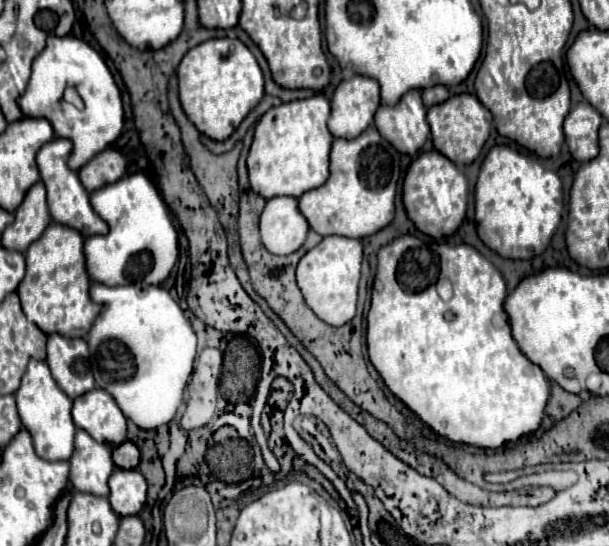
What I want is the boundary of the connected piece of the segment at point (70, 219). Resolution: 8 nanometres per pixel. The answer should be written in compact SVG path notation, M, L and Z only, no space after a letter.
M53 139L49 143L45 143L39 153L37 153L37 165L39 165L39 173L41 173L41 181L47 187L47 205L49 205L49 213L51 217L61 223L67 225L71 229L77 229L83 237L91 237L91 235L105 235L109 233L109 227L105 225L105 221L93 211L91 201L89 201L89 193L85 191L85 187L81 185L79 177L75 171L71 171L67 167L67 159L71 155L71 141L69 139Z

